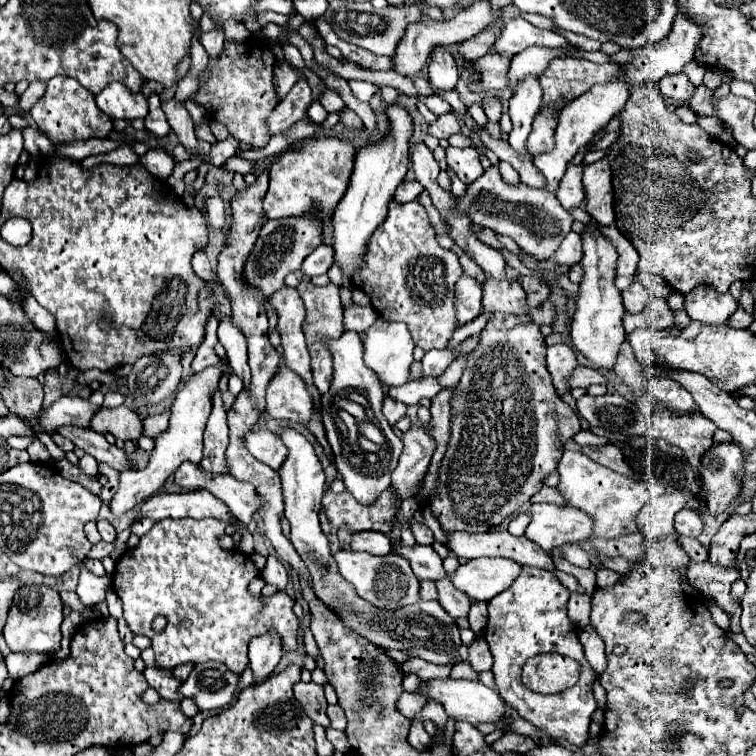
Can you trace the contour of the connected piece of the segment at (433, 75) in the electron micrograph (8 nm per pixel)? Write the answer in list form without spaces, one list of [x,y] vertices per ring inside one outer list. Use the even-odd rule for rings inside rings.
[[[445,47],[431,51],[427,69],[429,69],[429,79],[437,89],[455,89],[459,81],[459,69],[455,59]]]

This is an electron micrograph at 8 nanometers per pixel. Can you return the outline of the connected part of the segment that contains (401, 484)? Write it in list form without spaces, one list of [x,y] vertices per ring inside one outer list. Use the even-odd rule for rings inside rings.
[[[419,407],[417,423],[403,433],[403,453],[399,465],[393,471],[393,485],[403,495],[409,497],[409,487],[413,487],[427,471],[427,461],[431,461],[431,433],[427,433],[427,421],[431,421],[431,411]]]

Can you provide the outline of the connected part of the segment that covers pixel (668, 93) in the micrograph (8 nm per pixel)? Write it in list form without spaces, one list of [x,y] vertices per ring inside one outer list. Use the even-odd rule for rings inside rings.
[[[685,73],[661,79],[659,89],[661,89],[661,93],[665,97],[669,97],[669,99],[673,99],[677,103],[687,103],[695,93],[695,85],[689,81],[689,77]]]

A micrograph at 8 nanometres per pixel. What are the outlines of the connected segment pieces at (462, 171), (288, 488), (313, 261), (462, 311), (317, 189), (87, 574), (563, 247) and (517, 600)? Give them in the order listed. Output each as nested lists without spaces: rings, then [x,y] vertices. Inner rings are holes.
[[[449,147],[447,163],[449,163],[449,169],[455,171],[463,183],[473,183],[477,177],[483,175],[483,167],[479,163],[479,153],[475,147],[467,147],[467,149]]]
[[[283,429],[279,431],[279,437],[289,449],[289,455],[279,469],[281,487],[283,487],[283,501],[285,501],[285,517],[291,525],[291,537],[295,551],[303,559],[305,567],[311,573],[313,593],[329,607],[343,617],[343,625],[349,629],[355,629],[361,637],[367,637],[371,643],[383,647],[383,649],[399,649],[405,651],[409,657],[421,657],[435,665],[455,665],[459,661],[459,627],[455,619],[439,605],[439,601],[419,601],[415,605],[409,605],[407,609],[377,609],[371,603],[359,599],[353,585],[345,581],[339,573],[339,567],[335,565],[335,559],[329,549],[329,539],[323,535],[319,525],[319,509],[321,509],[321,497],[325,491],[325,473],[323,467],[315,455],[313,445],[295,429]]]
[[[319,245],[311,255],[305,257],[303,265],[301,265],[301,273],[305,277],[315,277],[315,275],[323,275],[329,271],[329,267],[333,265],[333,253],[331,253],[331,245]]]
[[[461,277],[455,285],[457,323],[465,325],[481,313],[481,285],[473,277]]]
[[[313,137],[305,139],[297,149],[289,147],[283,151],[277,161],[271,165],[271,181],[269,191],[263,199],[263,209],[267,219],[283,219],[283,217],[301,217],[303,213],[313,213],[313,205],[321,205],[317,209],[319,217],[323,217],[323,225],[329,223],[331,213],[339,197],[347,191],[351,169],[355,163],[357,149],[351,141],[339,137]]]
[[[83,561],[78,566],[80,568],[80,576],[76,593],[80,601],[86,606],[95,606],[104,601],[110,577],[107,575],[102,577],[95,576],[83,565]]]
[[[571,231],[571,233],[561,241],[561,245],[559,245],[559,249],[555,251],[555,255],[551,257],[551,261],[557,261],[557,263],[561,263],[561,265],[573,267],[573,265],[577,265],[577,263],[581,261],[581,257],[583,257],[581,237]]]
[[[523,565],[521,575],[513,581],[513,585],[487,603],[489,623],[485,627],[485,639],[495,659],[491,671],[497,681],[499,697],[511,709],[515,709],[519,717],[533,723],[547,737],[565,739],[577,747],[583,747],[583,743],[587,741],[591,715],[597,709],[597,701],[591,689],[593,681],[597,679],[597,673],[591,669],[583,655],[583,645],[579,643],[579,635],[575,633],[579,631],[577,625],[573,625],[573,621],[567,617],[567,601],[569,601],[567,587],[563,587],[561,581],[551,571]],[[551,651],[573,657],[581,665],[581,677],[571,689],[563,693],[557,695],[533,693],[521,683],[521,669],[529,657]]]

